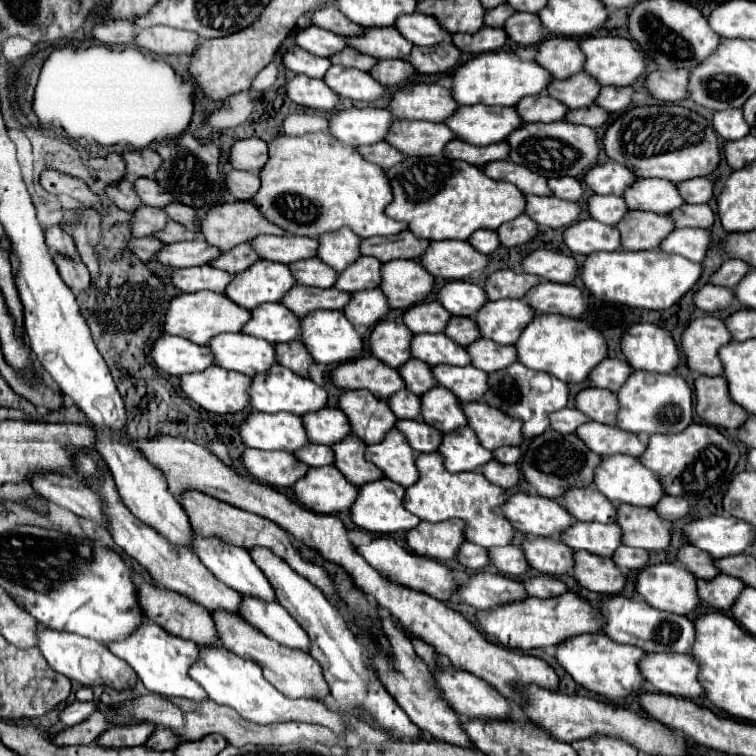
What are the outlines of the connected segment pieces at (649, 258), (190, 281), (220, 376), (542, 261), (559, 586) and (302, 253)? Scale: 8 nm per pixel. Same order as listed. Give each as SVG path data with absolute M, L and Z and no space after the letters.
M660 250L594 252L586 256L580 270L580 278L594 298L646 310L670 308L698 282L700 274L700 264L688 262L686 258L680 258L676 254L664 254Z
M208 264L196 266L196 268L180 268L180 270L172 272L172 284L180 292L212 290L212 292L222 294L230 280L232 280L232 276L228 272L212 268Z
M208 366L202 372L180 376L180 390L200 408L214 414L232 414L248 406L248 378L240 372Z
M534 250L522 260L522 268L528 274L540 276L548 282L568 284L578 274L578 266L574 258L566 254L558 254L554 250Z
M544 574L526 578L524 588L528 596L536 596L536 598L552 598L566 592L566 586L560 580L556 580L554 576L544 576Z
M256 236L250 240L254 252L270 262L290 264L302 258L316 256L316 240L300 238L300 236Z

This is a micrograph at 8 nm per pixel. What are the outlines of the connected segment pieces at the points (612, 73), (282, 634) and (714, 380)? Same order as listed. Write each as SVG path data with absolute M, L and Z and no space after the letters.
M588 36L578 40L580 50L586 56L584 62L584 72L600 82L602 86L630 86L638 78L646 74L646 64L642 52L638 52L628 38L618 38L618 36Z
M244 598L244 610L248 610L248 622L264 632L268 638L292 650L310 652L310 638L304 628L278 604L256 602L256 598Z
M698 376L694 382L696 414L716 428L738 428L744 424L746 412L728 398L724 376Z

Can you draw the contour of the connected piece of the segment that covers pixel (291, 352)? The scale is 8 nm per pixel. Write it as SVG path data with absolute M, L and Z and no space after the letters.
M300 340L274 344L276 348L276 362L290 368L294 374L308 376L308 366L312 364L310 354L304 350L304 344Z

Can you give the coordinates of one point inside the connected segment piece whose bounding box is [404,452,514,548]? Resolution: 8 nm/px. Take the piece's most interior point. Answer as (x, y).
(439, 495)

